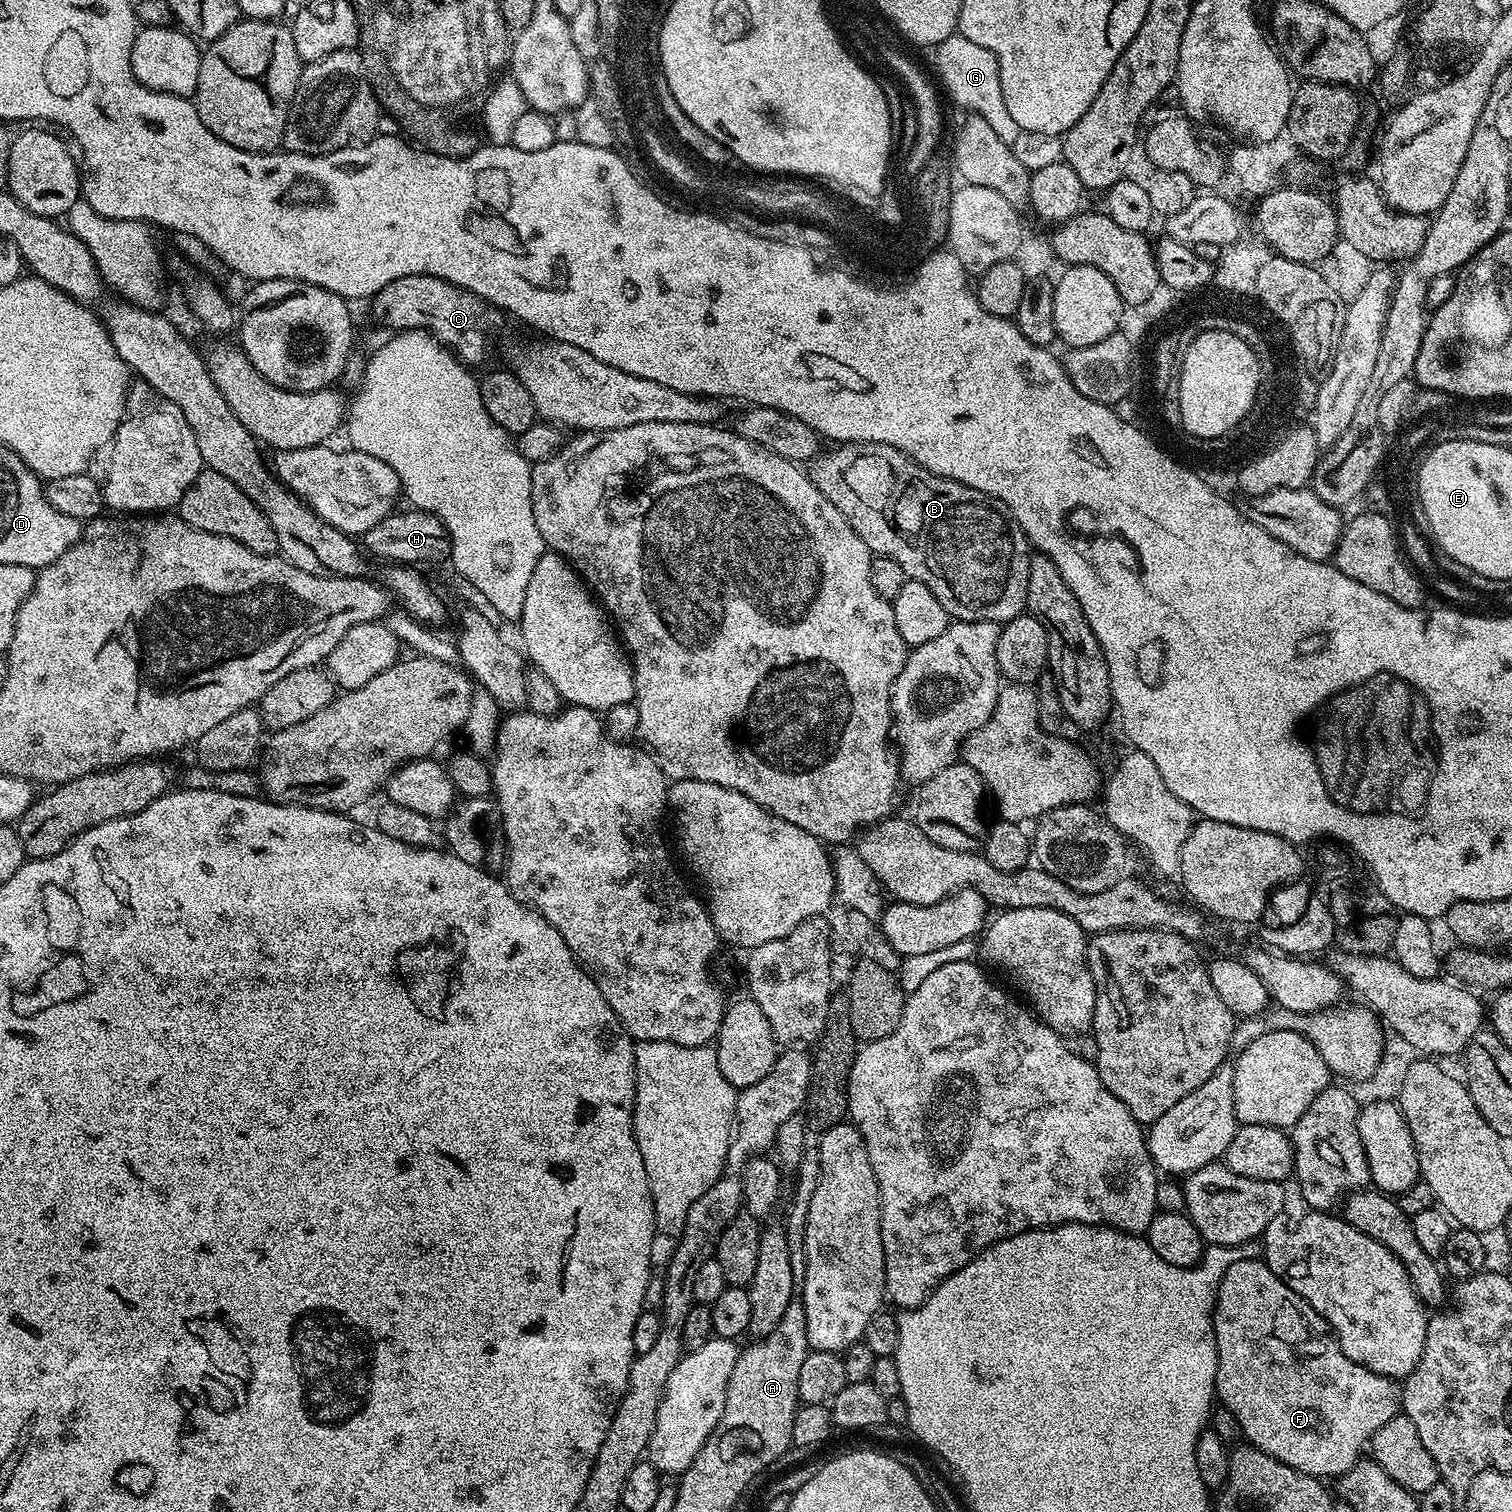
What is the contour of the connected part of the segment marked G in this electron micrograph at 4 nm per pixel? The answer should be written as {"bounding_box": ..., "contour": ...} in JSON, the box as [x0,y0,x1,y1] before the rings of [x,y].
{"bounding_box":[935,34,1021,145],"contour":[[[954,34],[942,43],[935,45],[936,72],[948,91],[948,96],[965,113],[986,118],[986,122],[1002,138],[1002,142],[1010,145],[1017,143],[1016,136],[1021,135],[1020,128],[1010,118],[1010,110],[1006,110],[1006,98],[1002,98],[1002,82],[998,70],[998,58],[986,46],[978,46],[978,42],[970,42],[970,38]]]}

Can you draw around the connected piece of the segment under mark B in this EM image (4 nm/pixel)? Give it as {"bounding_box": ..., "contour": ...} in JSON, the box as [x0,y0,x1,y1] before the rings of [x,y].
{"bounding_box":[808,442,1030,626],"contour":[[[844,442],[833,448],[833,452],[821,451],[811,461],[808,477],[838,506],[873,556],[894,558],[908,579],[922,582],[942,602],[953,621],[994,622],[1003,626],[1025,611],[1030,545],[1016,519],[999,500],[956,480],[934,475],[894,446]]]}

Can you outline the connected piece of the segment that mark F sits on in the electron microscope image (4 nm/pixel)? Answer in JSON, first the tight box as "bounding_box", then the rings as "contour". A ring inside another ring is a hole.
{"bounding_box":[1212,1259,1402,1478],"contour":[[[1263,1259],[1232,1262],[1228,1267],[1226,1274],[1220,1279],[1216,1308],[1212,1311],[1212,1329],[1216,1335],[1216,1353],[1218,1354],[1215,1399],[1226,1410],[1230,1410],[1234,1418],[1238,1418],[1238,1426],[1242,1426],[1243,1439],[1247,1443],[1270,1454],[1270,1458],[1278,1458],[1278,1462],[1286,1462],[1286,1466],[1294,1466],[1294,1470],[1302,1474],[1310,1474],[1317,1478],[1329,1478],[1328,1476],[1339,1478],[1346,1475],[1357,1460],[1365,1455],[1372,1435],[1382,1430],[1382,1426],[1386,1426],[1386,1422],[1390,1422],[1390,1418],[1394,1418],[1401,1411],[1402,1392],[1397,1381],[1391,1376],[1374,1374],[1366,1370],[1366,1366],[1358,1366],[1358,1362],[1346,1358],[1342,1346],[1336,1340],[1335,1332],[1328,1327],[1327,1322],[1301,1296],[1294,1294],[1294,1290],[1290,1290],[1290,1286],[1286,1286],[1286,1282],[1282,1282],[1282,1278],[1278,1278],[1278,1274],[1274,1274],[1274,1270],[1270,1270]]]}

